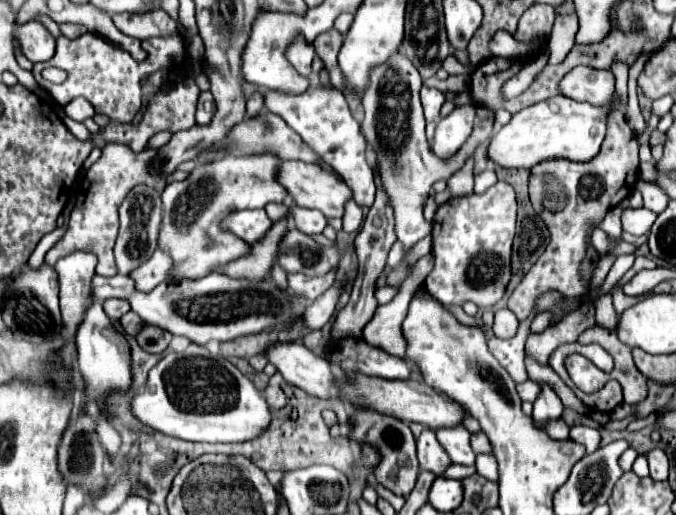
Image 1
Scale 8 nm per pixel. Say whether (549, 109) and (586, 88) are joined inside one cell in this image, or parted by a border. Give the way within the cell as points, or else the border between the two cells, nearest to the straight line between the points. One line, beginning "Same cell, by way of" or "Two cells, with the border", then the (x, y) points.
Two cells, with the border (559, 95), (567, 96), (568, 98), (571, 98), (572, 100), (578, 102), (589, 102), (591, 105), (594, 106), (603, 106), (610, 102), (615, 93)

